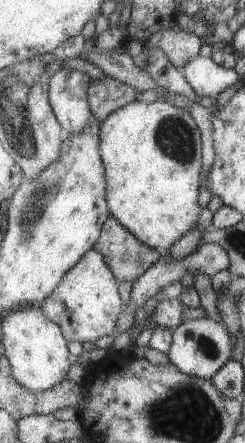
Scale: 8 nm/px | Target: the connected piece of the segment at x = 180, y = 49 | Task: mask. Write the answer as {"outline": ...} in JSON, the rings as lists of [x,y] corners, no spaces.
{"outline":[[[166,28],[165,32],[157,32],[153,40],[148,40],[146,47],[161,48],[171,60],[171,64],[181,71],[185,64],[189,64],[189,60],[199,56],[204,43],[197,34],[189,34],[182,29]]]}

